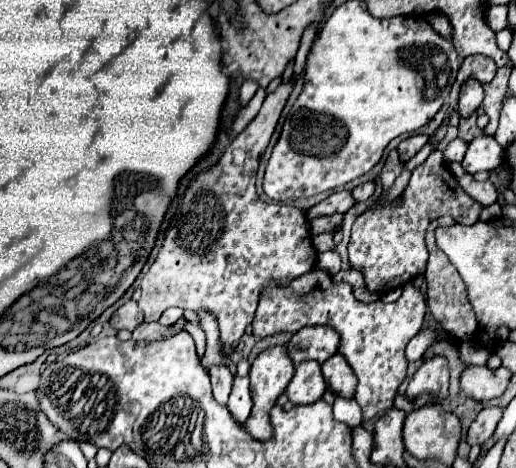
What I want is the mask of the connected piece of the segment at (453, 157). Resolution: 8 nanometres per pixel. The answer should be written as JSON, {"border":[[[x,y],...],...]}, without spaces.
{"border":[[[453,139],[453,141],[447,145],[447,149],[443,151],[443,155],[445,155],[445,159],[449,159],[451,162],[461,163],[465,155],[465,149],[467,149],[467,143],[465,143],[465,141]]]}

